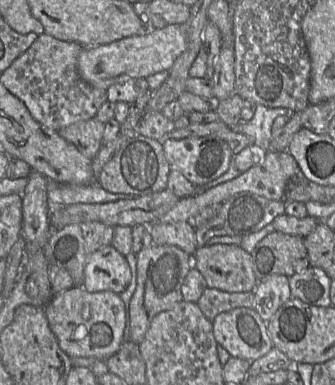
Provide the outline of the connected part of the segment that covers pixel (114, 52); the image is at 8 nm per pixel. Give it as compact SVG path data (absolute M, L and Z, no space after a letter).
M184 25L145 31L102 46L85 47L78 58L78 72L88 84L102 89L131 78L147 78L168 71L187 47Z

